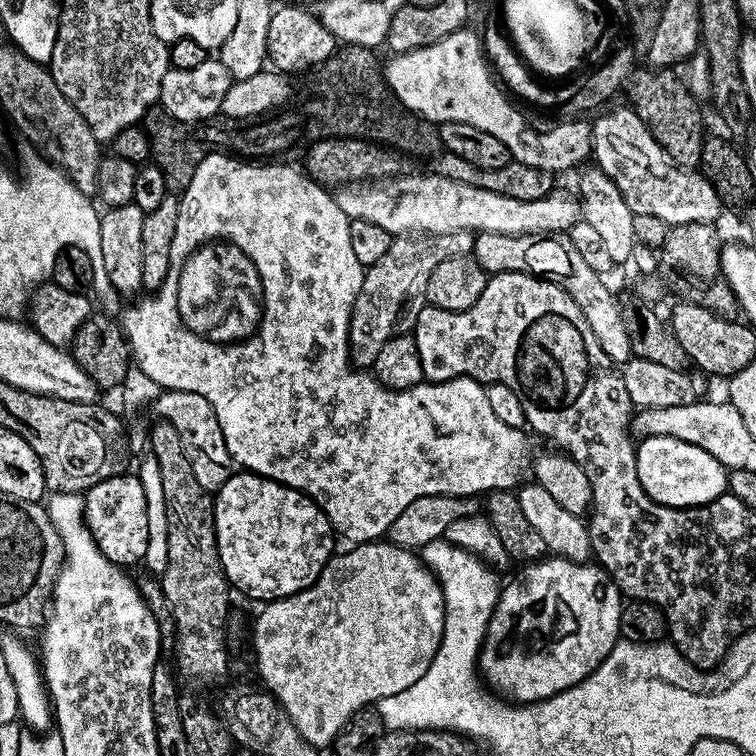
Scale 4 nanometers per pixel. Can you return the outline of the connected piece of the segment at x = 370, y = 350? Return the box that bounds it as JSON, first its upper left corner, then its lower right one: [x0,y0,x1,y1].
[348,232,476,369]

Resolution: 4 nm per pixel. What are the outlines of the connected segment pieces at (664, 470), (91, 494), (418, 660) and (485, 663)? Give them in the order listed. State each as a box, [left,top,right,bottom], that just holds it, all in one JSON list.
[[636,436,728,508],[83,474,148,565],[252,542,444,750],[478,558,622,704]]

